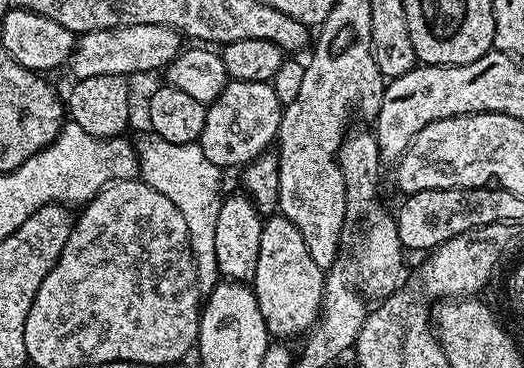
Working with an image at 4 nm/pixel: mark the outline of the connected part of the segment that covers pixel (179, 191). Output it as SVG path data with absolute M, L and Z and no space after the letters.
M145 133L140 140L135 140L134 146L140 161L139 178L158 189L162 197L170 197L170 201L174 201L178 213L182 213L186 223L198 223L198 231L206 233L206 249L208 257L212 257L212 269L218 269L218 260L214 254L214 225L218 225L218 213L222 202L221 167L214 165L214 161L210 161L206 153L202 153L199 142L175 143Z

